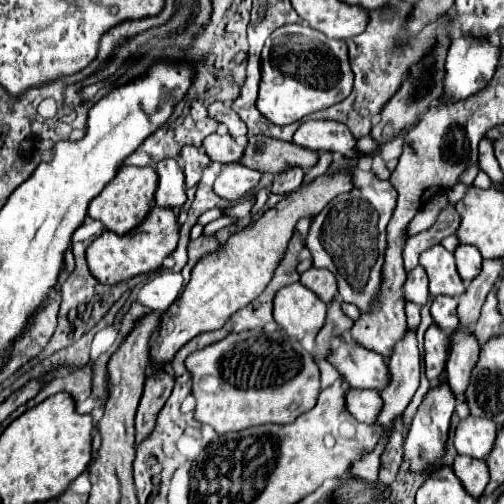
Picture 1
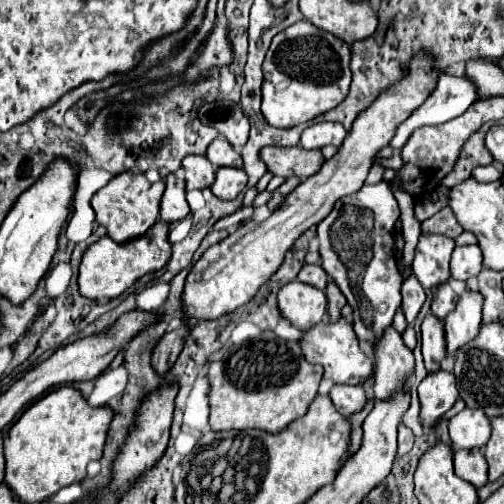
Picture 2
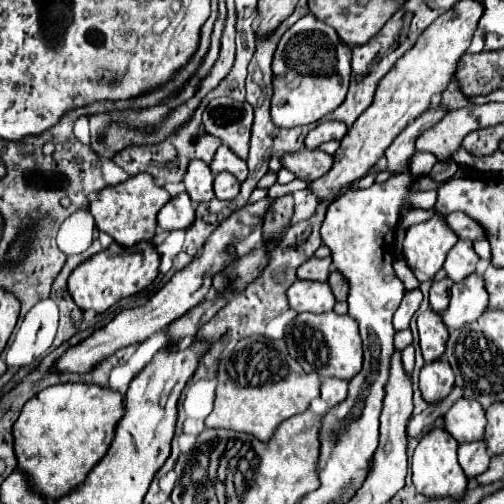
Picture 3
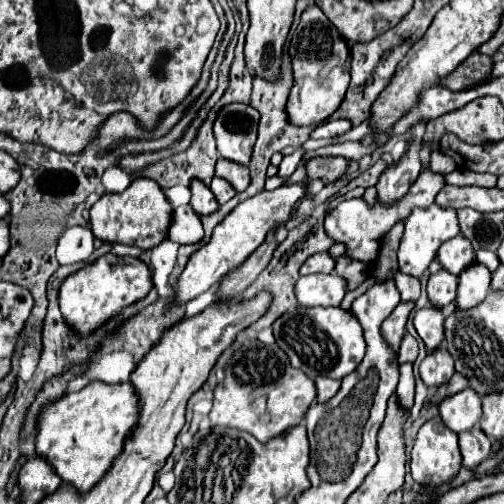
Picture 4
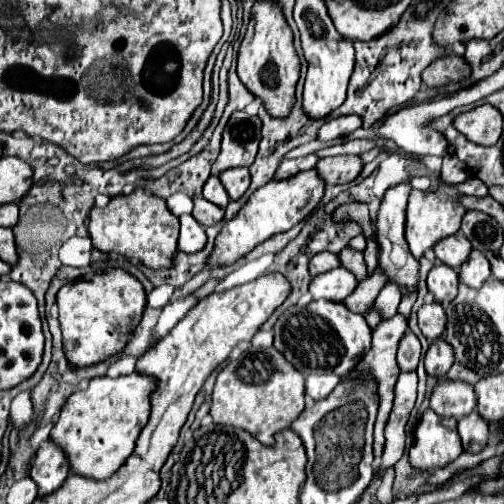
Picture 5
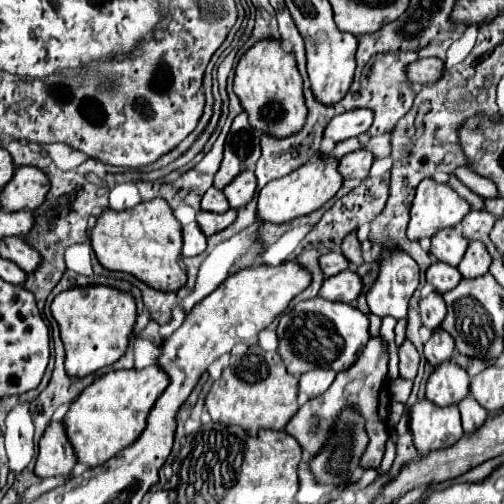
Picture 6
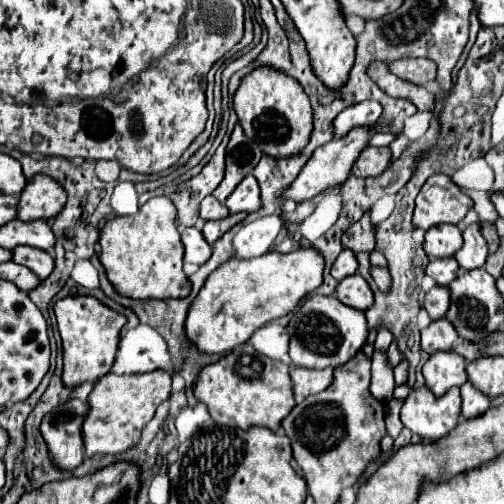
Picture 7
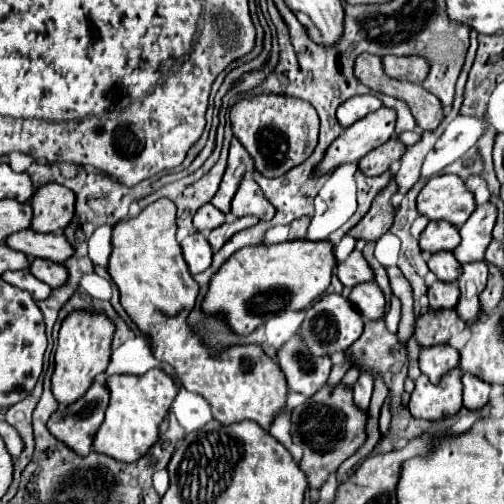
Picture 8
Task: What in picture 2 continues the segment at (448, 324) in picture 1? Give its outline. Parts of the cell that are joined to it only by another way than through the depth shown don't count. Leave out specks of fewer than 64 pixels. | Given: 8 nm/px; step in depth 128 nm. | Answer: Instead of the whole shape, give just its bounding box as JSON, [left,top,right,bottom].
[432,284,458,320]

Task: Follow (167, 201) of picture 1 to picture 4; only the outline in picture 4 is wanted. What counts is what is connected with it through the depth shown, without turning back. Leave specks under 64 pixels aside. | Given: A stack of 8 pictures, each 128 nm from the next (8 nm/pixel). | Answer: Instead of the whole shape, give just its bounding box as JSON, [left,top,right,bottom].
[168,206,204,244]

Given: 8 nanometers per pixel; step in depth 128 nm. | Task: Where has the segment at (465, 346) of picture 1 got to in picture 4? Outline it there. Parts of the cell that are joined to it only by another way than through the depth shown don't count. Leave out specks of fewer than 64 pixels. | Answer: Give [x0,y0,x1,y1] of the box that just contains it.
[454,264,490,308]

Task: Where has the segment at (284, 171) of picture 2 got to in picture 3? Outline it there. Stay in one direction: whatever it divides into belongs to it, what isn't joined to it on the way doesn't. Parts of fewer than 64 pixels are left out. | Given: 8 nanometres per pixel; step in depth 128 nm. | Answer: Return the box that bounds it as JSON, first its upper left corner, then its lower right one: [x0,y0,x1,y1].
[282,150,332,182]

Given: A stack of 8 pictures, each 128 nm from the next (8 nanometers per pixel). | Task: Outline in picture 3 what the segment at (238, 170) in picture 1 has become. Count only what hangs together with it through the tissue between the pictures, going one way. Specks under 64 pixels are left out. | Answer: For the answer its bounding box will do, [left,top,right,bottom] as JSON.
[214,172,240,200]

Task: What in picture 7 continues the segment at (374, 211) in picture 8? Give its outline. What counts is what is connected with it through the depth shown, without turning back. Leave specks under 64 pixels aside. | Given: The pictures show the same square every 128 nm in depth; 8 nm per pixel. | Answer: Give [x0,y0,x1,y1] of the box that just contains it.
[342,214,374,254]

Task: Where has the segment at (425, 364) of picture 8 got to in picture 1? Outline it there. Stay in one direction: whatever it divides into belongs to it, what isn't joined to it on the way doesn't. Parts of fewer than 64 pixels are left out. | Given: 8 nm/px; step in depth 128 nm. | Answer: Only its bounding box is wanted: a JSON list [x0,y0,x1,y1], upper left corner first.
[454,416,498,460]

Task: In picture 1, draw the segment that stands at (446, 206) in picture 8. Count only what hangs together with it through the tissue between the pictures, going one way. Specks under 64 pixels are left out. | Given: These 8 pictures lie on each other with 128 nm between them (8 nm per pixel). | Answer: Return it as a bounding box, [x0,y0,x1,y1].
[420,246,466,298]

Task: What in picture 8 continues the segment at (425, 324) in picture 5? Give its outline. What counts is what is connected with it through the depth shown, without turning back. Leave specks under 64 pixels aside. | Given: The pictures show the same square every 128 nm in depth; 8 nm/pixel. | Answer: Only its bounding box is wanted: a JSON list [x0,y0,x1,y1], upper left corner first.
[428,280,460,310]

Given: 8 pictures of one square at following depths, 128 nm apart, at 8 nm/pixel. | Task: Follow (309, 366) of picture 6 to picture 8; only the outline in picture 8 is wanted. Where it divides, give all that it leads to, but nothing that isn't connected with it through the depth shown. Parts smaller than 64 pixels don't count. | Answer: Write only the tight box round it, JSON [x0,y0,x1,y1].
[298,294,364,356]

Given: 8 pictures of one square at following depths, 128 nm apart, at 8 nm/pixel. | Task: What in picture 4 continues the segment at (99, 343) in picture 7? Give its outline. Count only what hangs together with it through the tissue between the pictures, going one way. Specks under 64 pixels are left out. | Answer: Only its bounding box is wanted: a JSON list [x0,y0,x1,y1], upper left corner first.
[58,254,152,336]

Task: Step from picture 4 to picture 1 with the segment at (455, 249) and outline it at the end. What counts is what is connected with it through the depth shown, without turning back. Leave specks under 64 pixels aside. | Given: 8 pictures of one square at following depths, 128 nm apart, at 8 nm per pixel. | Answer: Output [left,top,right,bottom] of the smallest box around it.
[454,244,482,284]

